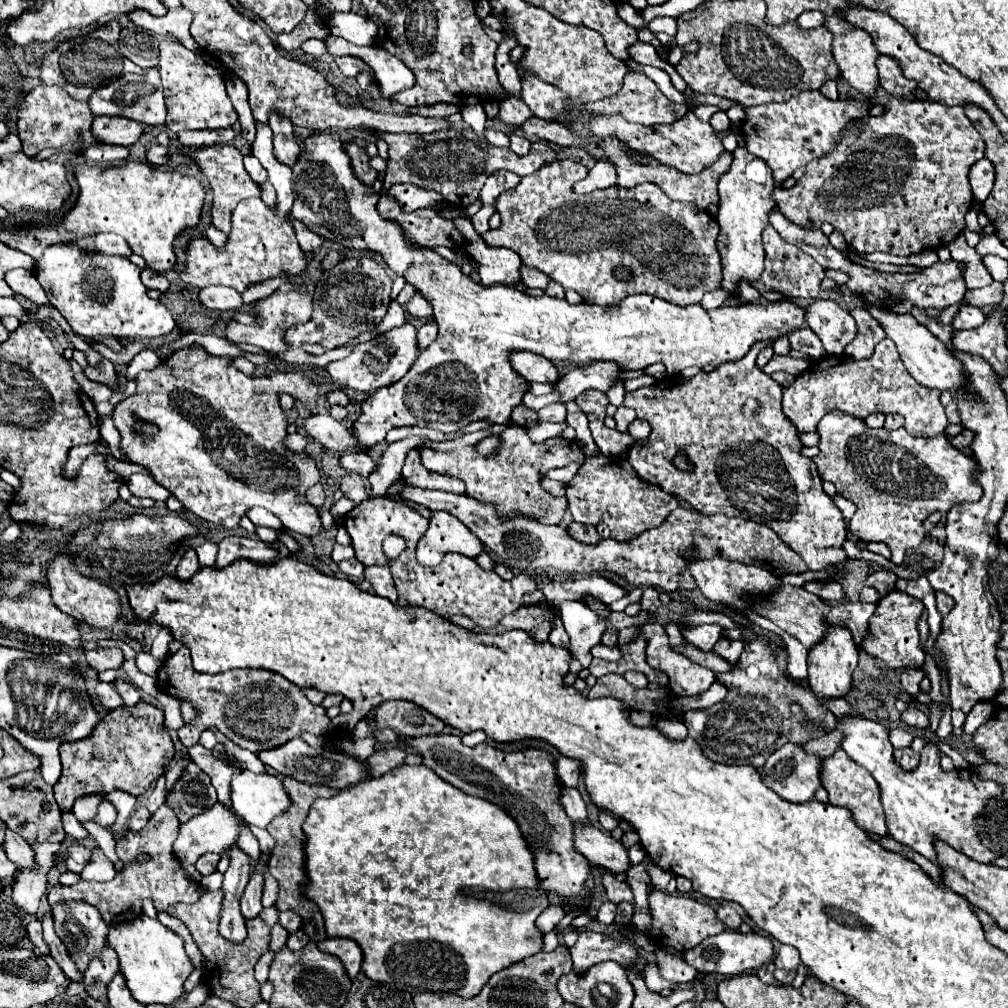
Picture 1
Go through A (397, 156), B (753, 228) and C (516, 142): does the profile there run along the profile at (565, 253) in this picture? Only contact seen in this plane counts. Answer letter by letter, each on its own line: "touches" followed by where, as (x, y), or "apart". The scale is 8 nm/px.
A: touches (538, 168)
B: touches (718, 250)
C: apart

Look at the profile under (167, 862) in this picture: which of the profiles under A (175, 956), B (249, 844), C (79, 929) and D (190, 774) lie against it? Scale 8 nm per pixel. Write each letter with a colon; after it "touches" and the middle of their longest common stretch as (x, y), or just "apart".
A: touches (125, 919)
B: apart
C: touches (87, 903)
D: touches (173, 811)

